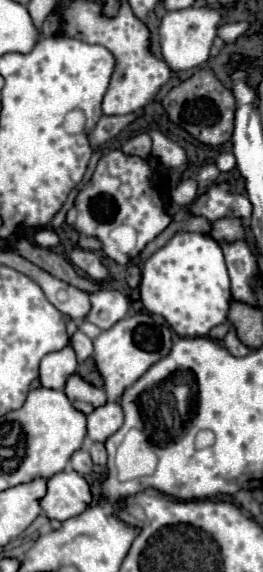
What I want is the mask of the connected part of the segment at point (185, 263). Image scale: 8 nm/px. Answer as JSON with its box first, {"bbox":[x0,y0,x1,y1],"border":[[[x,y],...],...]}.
{"bbox":[140,232,230,336],"border":[[[180,232],[174,234],[174,238],[154,252],[142,268],[142,282],[140,282],[140,298],[148,312],[160,314],[166,318],[166,322],[172,326],[172,330],[180,336],[206,336],[214,326],[222,324],[226,320],[226,312],[230,308],[230,280],[224,264],[222,250],[218,242],[210,236],[192,234],[192,232]]]}

